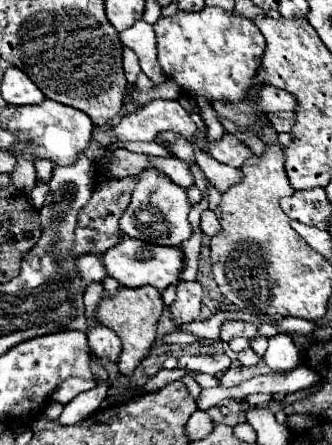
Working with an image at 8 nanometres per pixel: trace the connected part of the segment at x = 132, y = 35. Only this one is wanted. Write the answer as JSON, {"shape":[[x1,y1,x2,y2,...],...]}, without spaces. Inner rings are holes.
{"shape":[[135,20,133,26,129,26,127,30,119,32,121,42,131,48,141,62,141,70,155,82,165,82,165,74,161,72,161,68,157,68,157,52,155,52,155,44,153,44,153,28,151,24,147,24,145,20]]}

